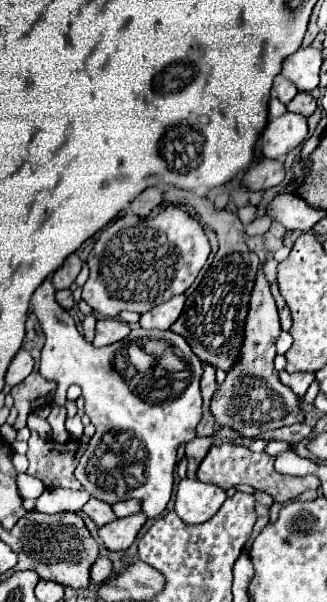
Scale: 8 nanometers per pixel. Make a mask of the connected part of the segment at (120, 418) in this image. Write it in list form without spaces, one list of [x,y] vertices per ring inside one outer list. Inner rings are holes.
[[[45,278],[43,284],[33,292],[31,308],[45,332],[45,346],[41,350],[41,376],[57,382],[57,392],[55,392],[53,402],[57,406],[61,406],[67,386],[79,384],[83,390],[83,398],[85,398],[85,414],[91,418],[91,422],[97,428],[95,436],[89,442],[87,452],[83,454],[83,458],[75,470],[75,478],[83,484],[83,488],[92,497],[110,505],[118,501],[137,498],[143,502],[143,512],[147,512],[149,518],[159,516],[171,498],[173,470],[177,464],[177,446],[181,442],[189,442],[195,438],[195,426],[201,420],[201,402],[203,402],[201,392],[199,392],[199,380],[201,380],[201,372],[203,372],[201,360],[193,354],[193,350],[189,348],[185,338],[171,330],[141,330],[139,336],[135,336],[135,330],[133,330],[129,334],[129,338],[161,338],[161,340],[169,342],[175,348],[175,352],[187,362],[187,368],[191,370],[191,382],[181,394],[177,394],[173,400],[165,400],[159,404],[147,404],[131,392],[131,388],[127,386],[127,382],[121,378],[119,370],[115,368],[117,344],[95,348],[89,340],[85,340],[85,336],[79,334],[69,312],[63,310],[55,302],[55,288],[49,278]],[[111,432],[131,432],[141,442],[145,442],[145,448],[147,448],[147,464],[143,470],[143,482],[139,488],[129,490],[123,496],[117,496],[114,491],[107,491],[105,488],[93,484],[91,480],[87,480],[87,464],[95,456],[95,448],[101,442],[103,434],[111,434]]]

